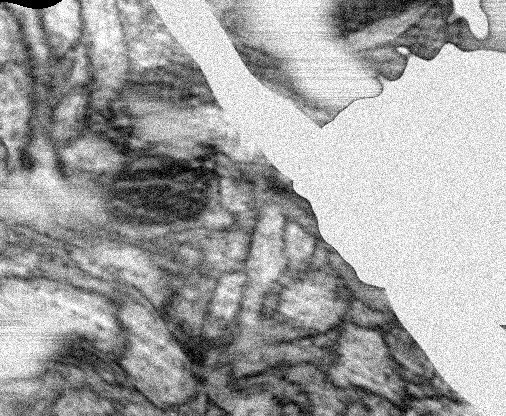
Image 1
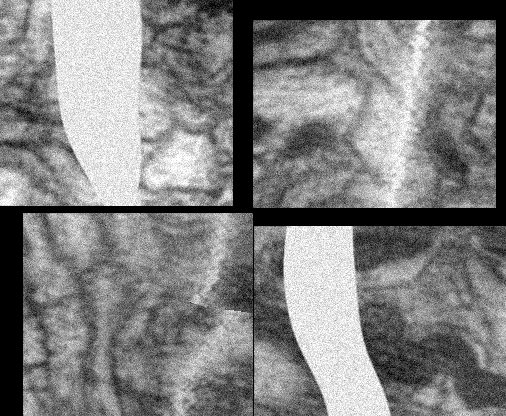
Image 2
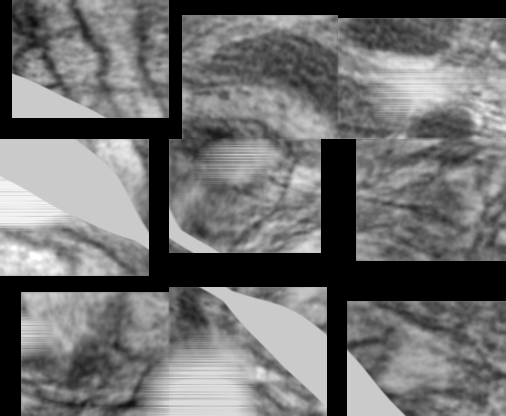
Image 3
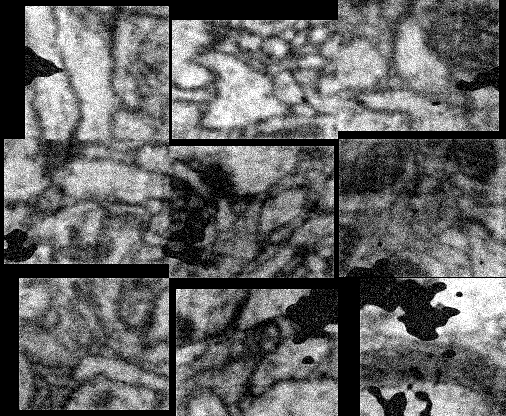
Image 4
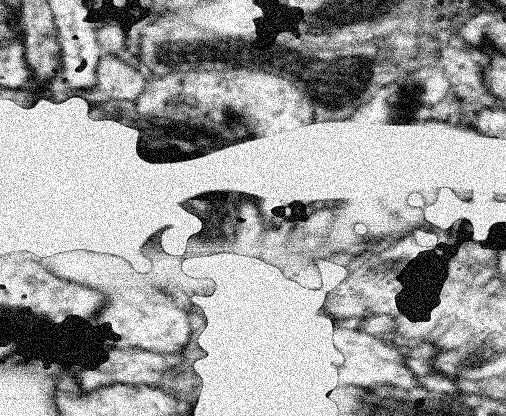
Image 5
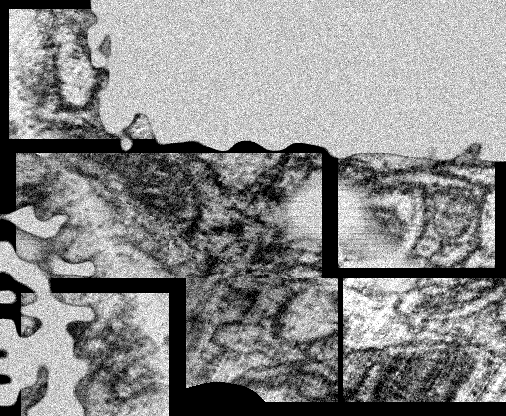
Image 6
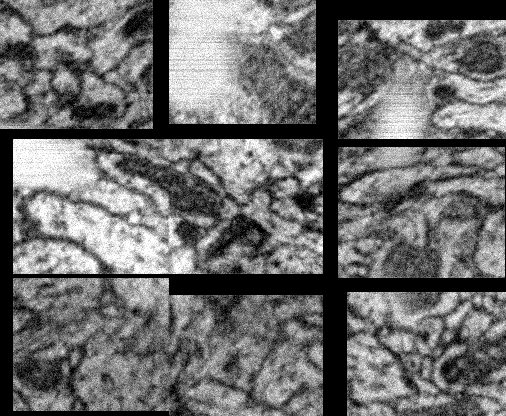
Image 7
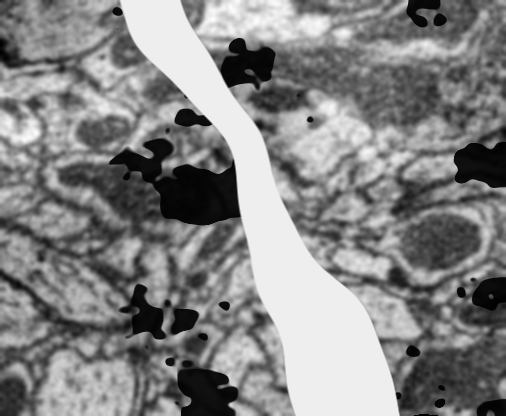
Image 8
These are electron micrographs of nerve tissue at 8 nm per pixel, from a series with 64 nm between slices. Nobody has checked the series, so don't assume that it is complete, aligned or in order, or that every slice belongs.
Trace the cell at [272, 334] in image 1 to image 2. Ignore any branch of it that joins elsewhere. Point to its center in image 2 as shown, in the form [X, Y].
[12, 95]

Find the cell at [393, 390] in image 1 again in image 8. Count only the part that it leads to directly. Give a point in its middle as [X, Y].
[385, 317]

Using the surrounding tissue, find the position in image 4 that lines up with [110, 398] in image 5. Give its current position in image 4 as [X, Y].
[281, 392]

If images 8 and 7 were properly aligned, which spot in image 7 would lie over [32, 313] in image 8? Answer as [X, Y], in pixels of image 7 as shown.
[86, 286]

